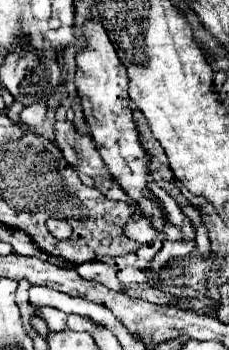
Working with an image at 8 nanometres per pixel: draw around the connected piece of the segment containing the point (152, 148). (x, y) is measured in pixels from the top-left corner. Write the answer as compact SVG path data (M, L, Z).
M144 117L138 119L138 127L140 127L140 139L142 145L146 147L146 151L150 151L150 173L154 177L154 181L170 195L176 199L178 205L186 205L188 201L184 199L184 195L178 191L176 187L176 179L172 177L172 171L166 163L166 155L162 153L162 147L156 139L152 139L152 133L148 129L148 123L144 121Z

